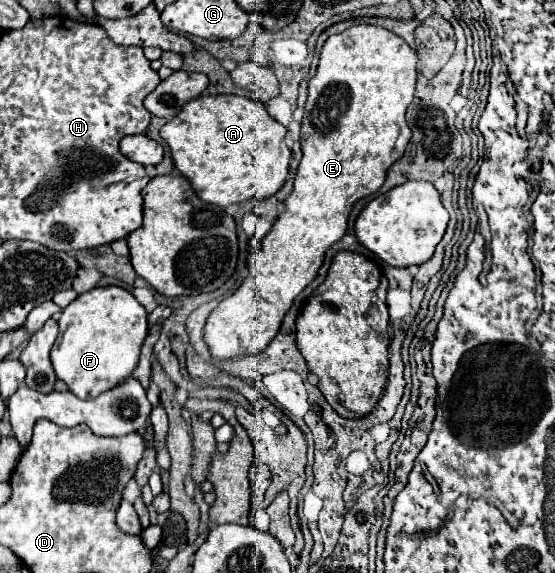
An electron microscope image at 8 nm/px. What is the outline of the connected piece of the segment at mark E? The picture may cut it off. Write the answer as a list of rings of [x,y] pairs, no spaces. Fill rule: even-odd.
[[[355,25],[325,41],[317,73],[309,79],[309,97],[301,123],[301,163],[295,175],[295,187],[285,199],[285,211],[275,219],[271,231],[249,257],[249,277],[239,289],[225,297],[207,317],[203,339],[215,359],[249,357],[265,351],[277,335],[293,299],[317,277],[325,251],[347,231],[347,219],[353,205],[375,193],[387,175],[387,169],[405,153],[411,129],[405,121],[405,109],[413,101],[417,77],[417,55],[395,33],[375,25]]]

